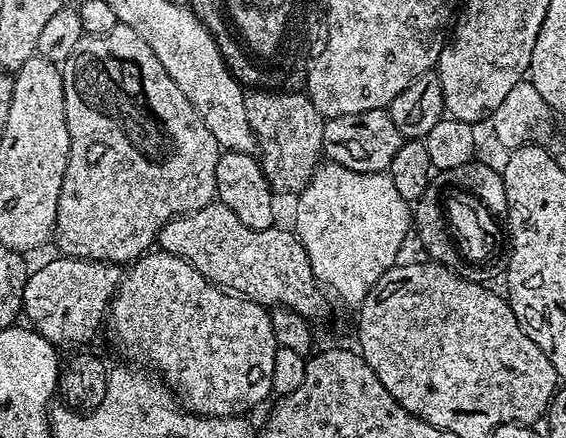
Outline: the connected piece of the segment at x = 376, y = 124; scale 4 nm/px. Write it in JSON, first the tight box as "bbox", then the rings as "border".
{"bbox":[322,109,404,173],"border":[[[386,109],[360,111],[360,115],[340,115],[324,120],[322,151],[327,162],[348,167],[348,171],[385,173],[392,163],[392,155],[400,151],[404,138],[392,123]]]}

